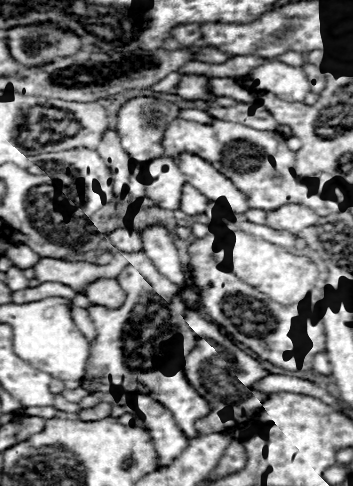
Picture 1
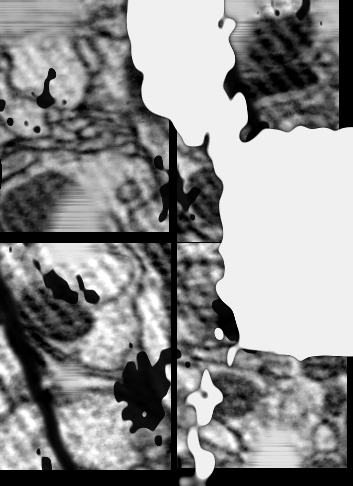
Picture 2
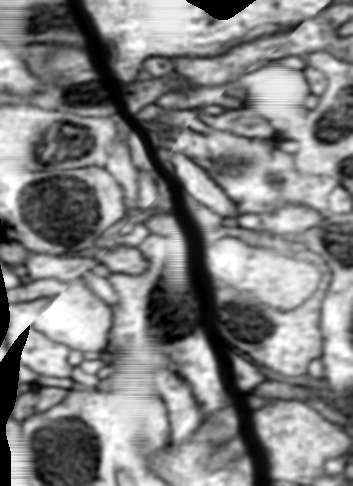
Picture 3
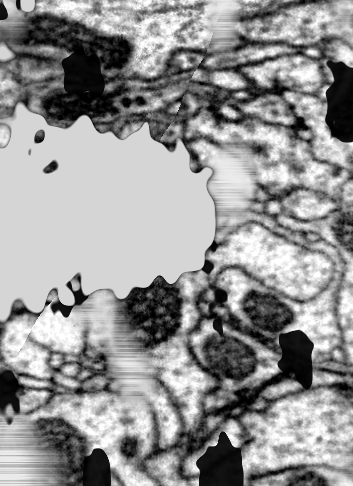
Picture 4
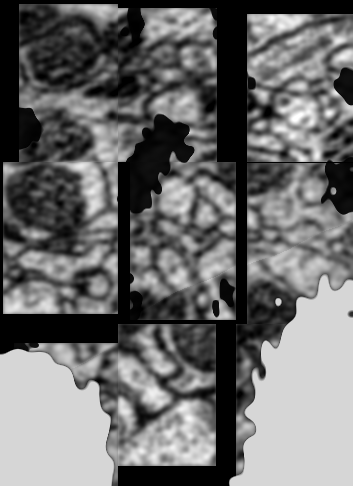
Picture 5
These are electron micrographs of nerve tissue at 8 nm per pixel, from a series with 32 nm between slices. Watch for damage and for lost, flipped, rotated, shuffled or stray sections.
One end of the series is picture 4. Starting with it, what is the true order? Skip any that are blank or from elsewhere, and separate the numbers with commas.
4, 3, 1, 2, 5

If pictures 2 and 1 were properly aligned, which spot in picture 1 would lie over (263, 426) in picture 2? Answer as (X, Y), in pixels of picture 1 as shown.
(274, 187)

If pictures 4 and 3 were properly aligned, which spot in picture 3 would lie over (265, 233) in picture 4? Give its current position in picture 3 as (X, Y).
(240, 247)

